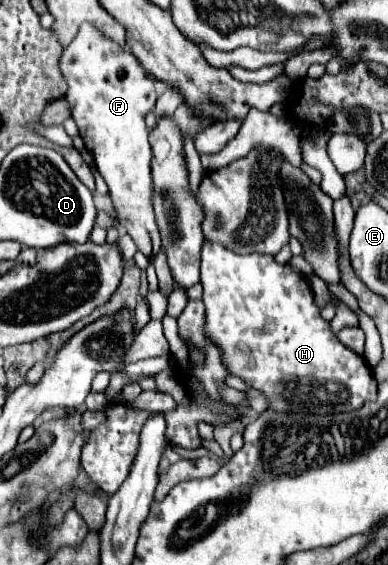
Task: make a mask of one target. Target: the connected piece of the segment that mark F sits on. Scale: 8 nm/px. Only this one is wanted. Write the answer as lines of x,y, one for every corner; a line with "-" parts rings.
82,24
76,38
62,52
62,74
68,82
66,100
78,124
86,150
94,156
96,168
108,184
120,226
136,242
138,250
150,260
160,250
160,234
152,212
150,144
144,116
156,104
152,78
132,52
124,52
92,24

